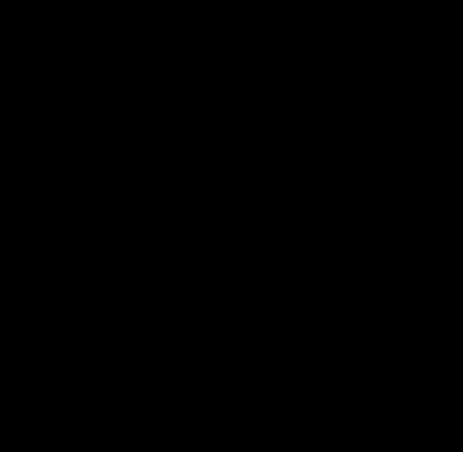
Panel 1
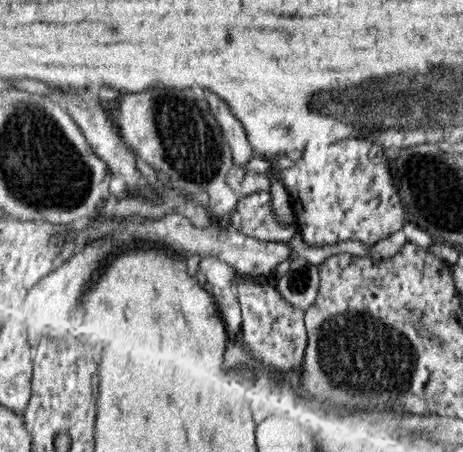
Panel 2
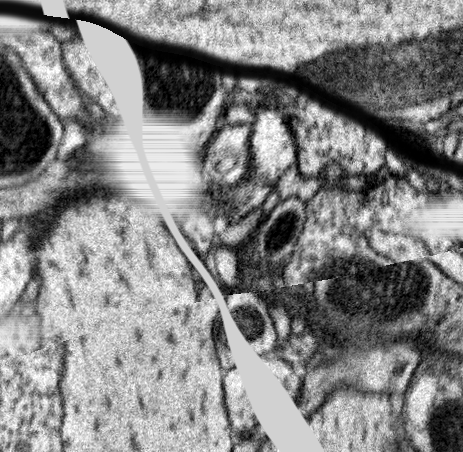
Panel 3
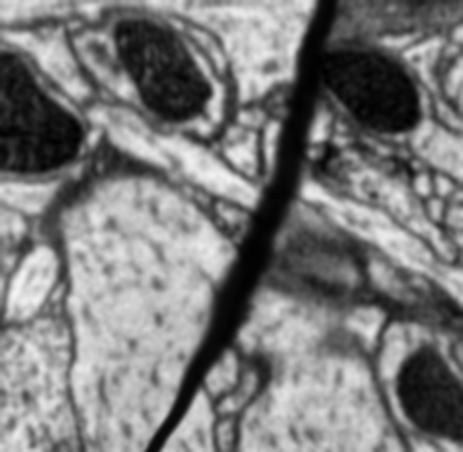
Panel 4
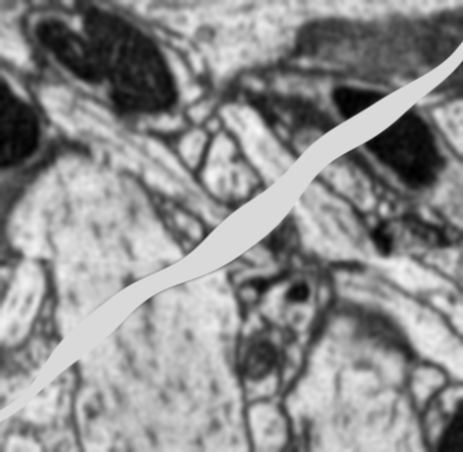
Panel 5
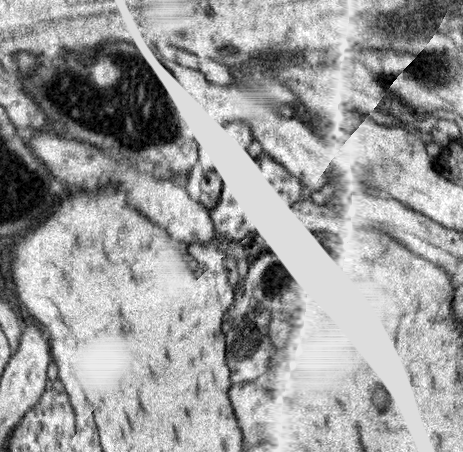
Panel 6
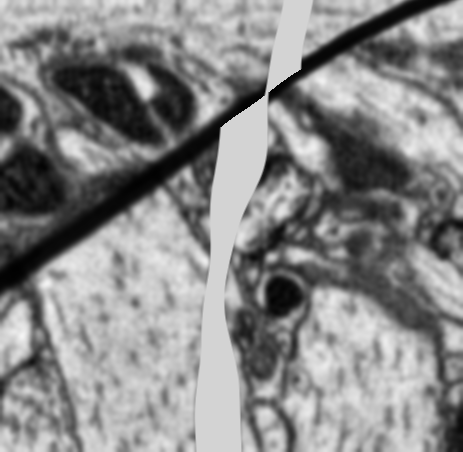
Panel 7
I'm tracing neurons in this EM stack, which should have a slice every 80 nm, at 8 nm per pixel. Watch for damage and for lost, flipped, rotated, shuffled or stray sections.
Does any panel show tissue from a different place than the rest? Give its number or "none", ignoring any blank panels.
none

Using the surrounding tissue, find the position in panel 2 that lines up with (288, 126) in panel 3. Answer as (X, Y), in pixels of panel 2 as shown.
(298, 197)

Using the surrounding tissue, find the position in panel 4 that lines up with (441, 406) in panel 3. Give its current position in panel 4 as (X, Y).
(411, 368)

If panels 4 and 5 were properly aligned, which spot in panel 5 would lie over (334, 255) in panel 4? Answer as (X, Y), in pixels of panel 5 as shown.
(393, 320)

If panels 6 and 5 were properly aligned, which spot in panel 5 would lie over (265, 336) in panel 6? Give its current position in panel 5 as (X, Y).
(276, 361)

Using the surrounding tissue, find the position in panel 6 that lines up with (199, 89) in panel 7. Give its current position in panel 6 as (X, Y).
(171, 64)

